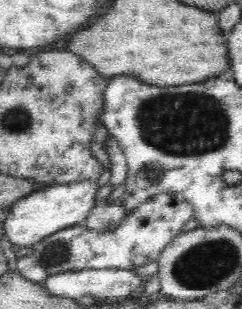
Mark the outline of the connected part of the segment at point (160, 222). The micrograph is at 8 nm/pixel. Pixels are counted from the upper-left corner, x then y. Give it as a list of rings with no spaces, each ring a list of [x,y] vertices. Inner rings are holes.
[[[162,192],[139,203],[129,211],[111,231],[98,232],[83,224],[57,231],[35,243],[32,256],[48,275],[82,269],[118,268],[134,270],[146,263],[156,262],[162,249],[175,237],[180,229],[194,216],[192,204],[182,194]]]

